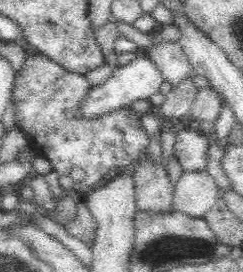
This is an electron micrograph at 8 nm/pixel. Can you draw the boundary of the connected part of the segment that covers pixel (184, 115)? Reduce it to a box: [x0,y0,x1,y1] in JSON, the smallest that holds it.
[153,79,197,122]

